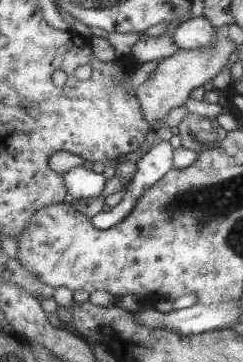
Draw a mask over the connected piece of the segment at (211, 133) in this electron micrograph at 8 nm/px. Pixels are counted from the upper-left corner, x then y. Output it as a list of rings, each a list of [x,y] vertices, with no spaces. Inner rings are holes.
[[[187,113],[176,127],[180,146],[197,153],[219,146],[226,135],[215,117],[203,117],[194,113]]]

